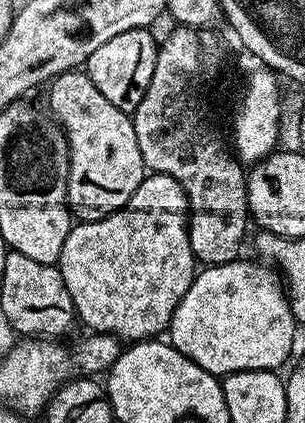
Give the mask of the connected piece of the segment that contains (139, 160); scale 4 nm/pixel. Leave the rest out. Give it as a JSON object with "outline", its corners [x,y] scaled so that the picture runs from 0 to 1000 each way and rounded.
{"outline":[[[275,165],[207,170],[157,199],[170,279],[200,293],[226,336],[226,426],[220,466],[230,501],[256,520],[334,518],[377,504],[456,447],[482,397],[443,333],[436,284],[413,265],[377,258]]]}

